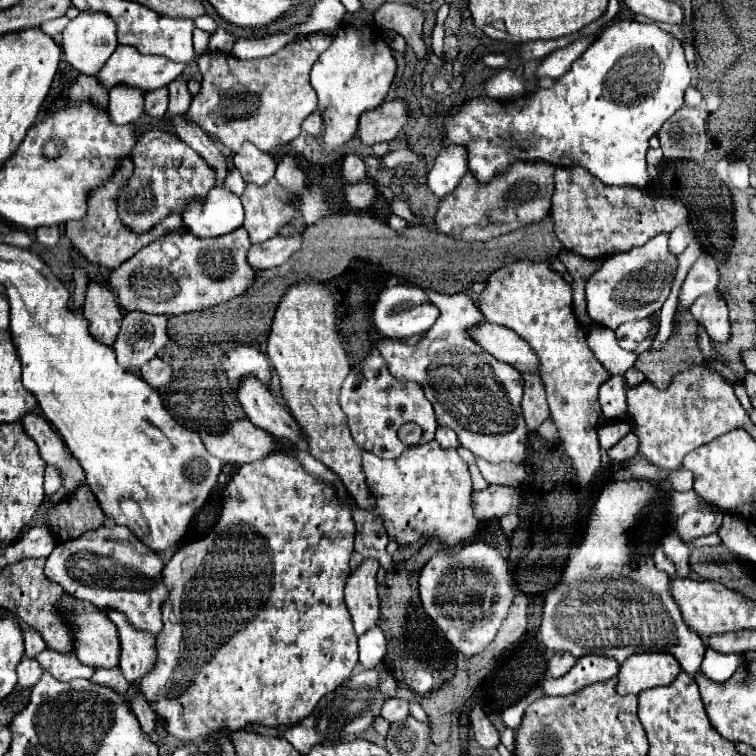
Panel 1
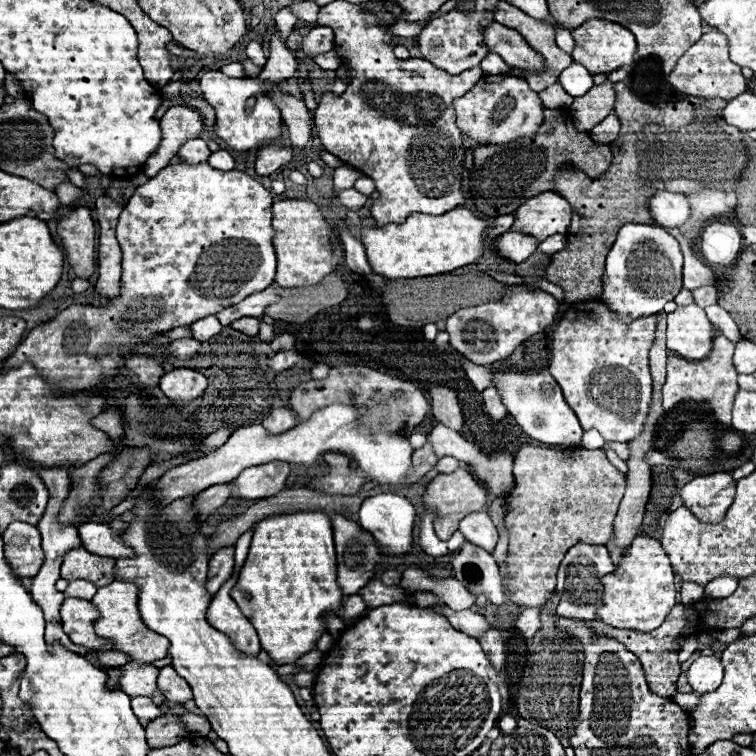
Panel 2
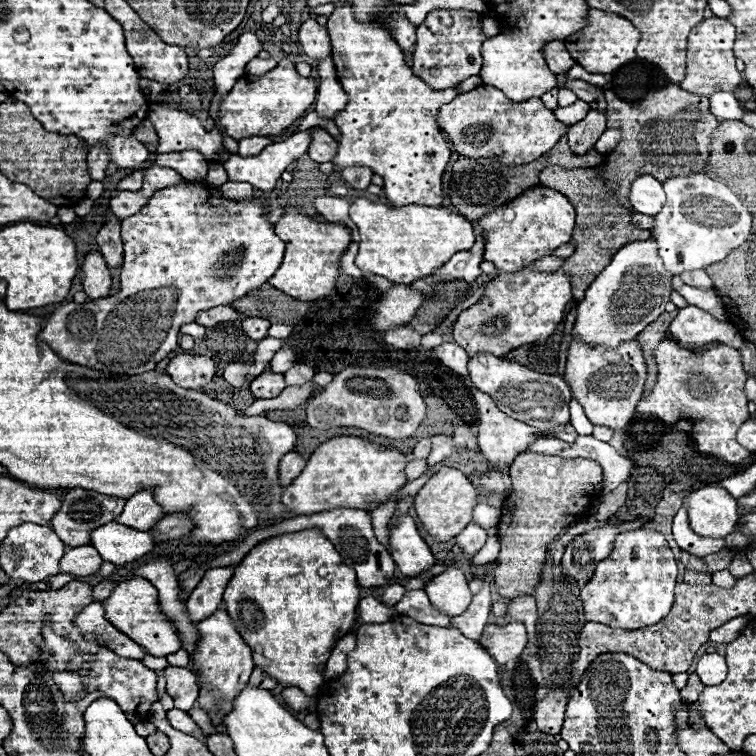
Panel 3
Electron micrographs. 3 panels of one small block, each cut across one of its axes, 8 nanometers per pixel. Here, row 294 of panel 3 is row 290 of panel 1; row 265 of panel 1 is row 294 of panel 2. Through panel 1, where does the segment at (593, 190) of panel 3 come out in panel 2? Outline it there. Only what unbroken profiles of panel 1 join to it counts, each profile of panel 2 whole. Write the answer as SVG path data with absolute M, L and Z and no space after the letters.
M616 82L614 90L614 114L618 116L622 128L618 138L610 144L614 158L608 172L592 180L572 166L562 166L556 174L554 190L572 204L574 216L566 236L566 246L564 250L552 254L546 278L564 290L564 298L568 304L600 298L604 262L616 238L616 230L624 226L624 222L654 222L654 218L650 216L648 200L658 190L680 190L682 194L692 194L702 188L732 192L736 190L742 170L748 166L750 158L748 150L744 148L744 132L726 124L722 118L726 100L686 96L682 102L658 106L648 104L644 108L638 108L638 98L634 98L634 92L626 82Z

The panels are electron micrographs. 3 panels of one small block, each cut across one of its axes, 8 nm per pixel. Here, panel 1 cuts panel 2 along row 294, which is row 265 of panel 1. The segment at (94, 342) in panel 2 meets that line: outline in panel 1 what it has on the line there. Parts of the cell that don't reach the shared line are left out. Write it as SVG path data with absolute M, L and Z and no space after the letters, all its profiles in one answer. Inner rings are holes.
M238 228L220 238L196 238L192 232L188 234L170 234L168 238L160 238L134 254L128 262L120 264L120 268L110 272L108 286L118 296L118 306L126 312L150 312L150 314L184 314L196 312L228 298L234 294L242 294L244 288L252 286L254 270L248 270L248 234L244 228ZM144 268L148 270L164 270L174 282L144 282Z

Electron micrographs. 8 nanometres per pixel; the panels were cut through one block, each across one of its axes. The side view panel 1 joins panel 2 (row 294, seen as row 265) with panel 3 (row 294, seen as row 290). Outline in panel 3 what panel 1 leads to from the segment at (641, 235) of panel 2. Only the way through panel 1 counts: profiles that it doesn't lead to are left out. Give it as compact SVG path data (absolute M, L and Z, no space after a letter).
M656 242L626 244L612 262L588 286L584 300L576 308L576 322L572 338L588 342L588 346L618 348L622 342L634 340L648 322L654 322L662 312L672 292L672 274L664 270L658 258Z

